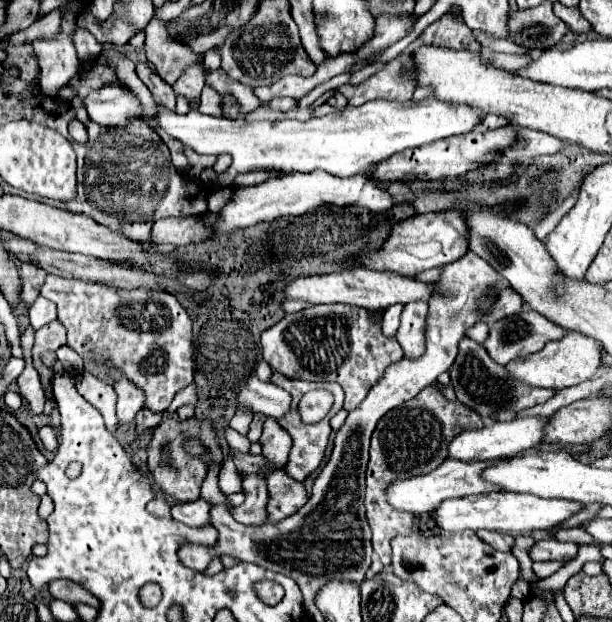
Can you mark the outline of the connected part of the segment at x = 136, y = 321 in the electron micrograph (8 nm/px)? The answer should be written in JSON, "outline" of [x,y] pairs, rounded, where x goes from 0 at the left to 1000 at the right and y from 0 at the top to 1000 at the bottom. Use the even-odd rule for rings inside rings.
{"outline":[[[78,442],[75,455],[65,465],[65,474],[88,484],[95,490],[95,513],[111,532],[111,555],[127,571],[144,571],[157,564],[163,571],[180,574],[186,587],[206,596],[206,606],[235,625],[239,654],[248,664],[268,664],[281,645],[281,638],[304,619],[314,616],[314,516],[304,497],[291,487],[284,471],[275,468],[242,468],[235,461],[225,465],[190,465],[170,461],[170,455],[137,455],[134,449],[105,449],[95,442]]]}

